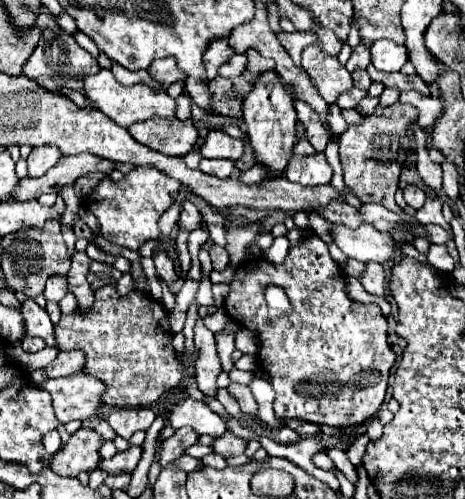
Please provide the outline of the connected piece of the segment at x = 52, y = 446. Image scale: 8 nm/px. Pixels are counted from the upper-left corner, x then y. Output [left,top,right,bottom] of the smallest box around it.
[42,430,60,454]

